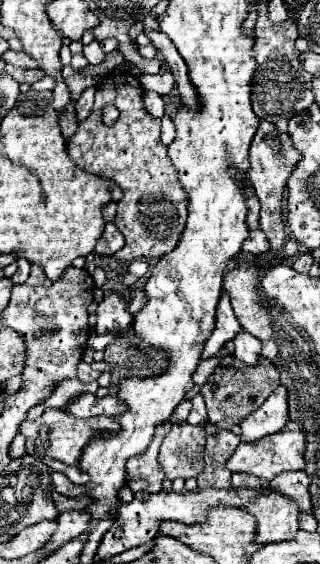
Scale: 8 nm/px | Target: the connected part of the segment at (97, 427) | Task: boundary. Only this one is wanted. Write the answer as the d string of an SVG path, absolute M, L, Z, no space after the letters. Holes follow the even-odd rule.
M50 408L50 410L46 410L38 420L24 420L22 426L20 426L20 432L22 432L26 438L34 438L36 450L38 450L42 456L50 456L50 458L54 458L54 460L60 460L60 462L64 462L66 466L78 466L78 458L82 456L82 450L86 448L86 442L90 442L88 438L94 438L94 436L98 436L98 434L118 432L118 420L108 418L108 416L96 416L96 418L82 420L82 418L74 418L74 416L66 414L64 408ZM40 426L48 426L48 428L50 428L50 434L48 434L50 446L48 446L48 448L46 448L44 442L40 440L40 434L38 434Z

